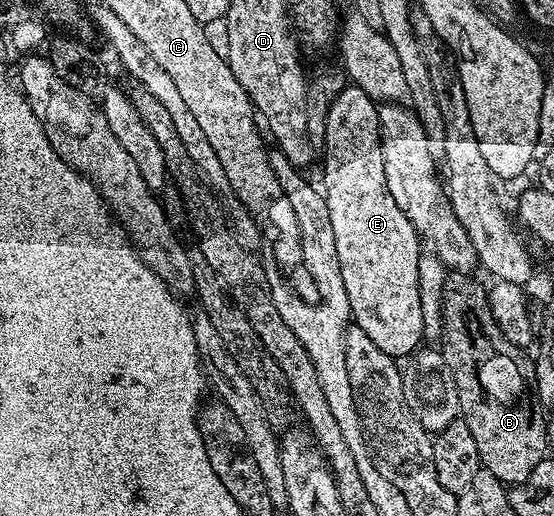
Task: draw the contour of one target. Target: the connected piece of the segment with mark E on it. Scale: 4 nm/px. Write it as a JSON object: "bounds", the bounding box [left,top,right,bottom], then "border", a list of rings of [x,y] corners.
{"bounds":[323,86,425,358],"border":[[[346,86],[329,103],[329,113],[325,115],[323,195],[327,202],[327,214],[331,214],[331,227],[335,229],[335,254],[339,254],[339,270],[343,274],[343,286],[347,286],[352,323],[361,328],[363,334],[367,334],[367,338],[383,350],[383,354],[405,358],[418,351],[425,333],[423,306],[419,306],[419,258],[423,255],[423,241],[415,226],[411,226],[407,214],[395,206],[391,190],[387,190],[378,107],[378,101],[372,100],[356,86]]]}

